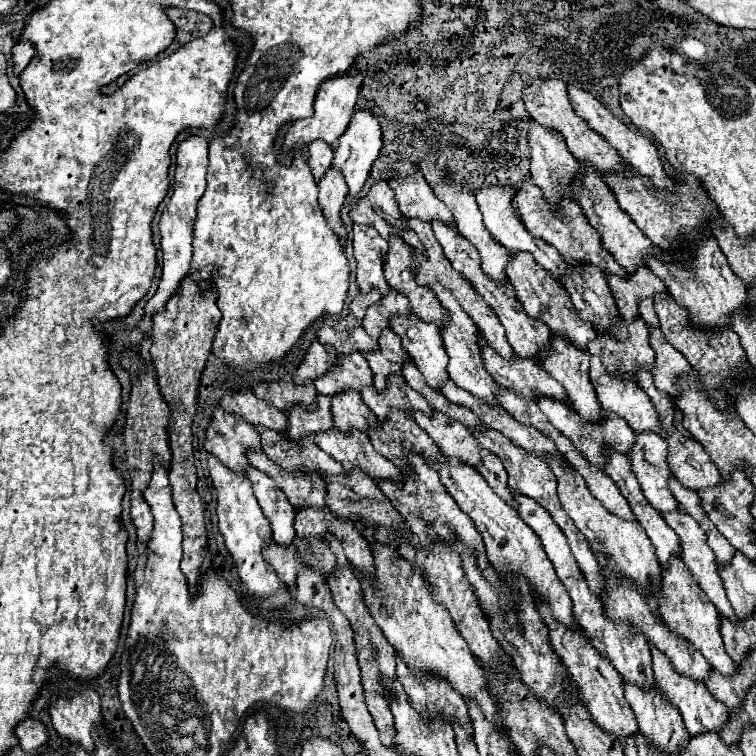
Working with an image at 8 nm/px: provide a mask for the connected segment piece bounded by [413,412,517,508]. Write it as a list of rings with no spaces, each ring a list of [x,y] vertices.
[[[415,412],[413,416],[415,416],[415,422],[437,442],[439,450],[441,450],[445,456],[457,456],[461,462],[471,464],[471,466],[487,480],[487,484],[495,490],[497,496],[501,496],[511,508],[517,508],[515,498],[513,498],[513,494],[511,494],[511,490],[509,490],[509,486],[507,486],[507,472],[505,472],[501,460],[499,460],[495,454],[491,454],[489,450],[485,450],[485,448],[479,444],[479,440],[477,440],[475,436],[471,436],[471,432],[469,432],[467,428],[463,428],[463,424],[459,424],[457,420],[447,418],[447,416],[441,414],[441,412],[435,412],[431,418],[425,416],[423,412]]]

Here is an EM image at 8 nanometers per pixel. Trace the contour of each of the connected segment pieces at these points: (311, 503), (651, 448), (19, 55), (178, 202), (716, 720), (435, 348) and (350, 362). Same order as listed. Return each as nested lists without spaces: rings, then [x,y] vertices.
[[[249,452],[247,454],[249,464],[267,472],[275,480],[275,484],[287,494],[287,500],[295,510],[299,508],[327,508],[325,496],[327,488],[323,488],[323,480],[315,474],[303,474],[303,472],[285,472],[281,470],[273,460],[269,460],[263,452]]]
[[[653,432],[637,434],[637,444],[629,458],[649,504],[661,514],[677,512],[679,504],[669,490],[669,478],[673,472],[667,464],[667,440]]]
[[[19,40],[15,46],[13,46],[13,62],[15,62],[15,74],[19,74],[29,62],[31,58],[35,56],[35,46],[31,42],[23,42]]]
[[[191,136],[179,144],[177,150],[177,170],[175,170],[175,188],[173,196],[169,198],[161,222],[159,222],[159,232],[161,232],[161,252],[163,252],[163,274],[159,280],[159,288],[155,296],[145,304],[145,318],[153,320],[155,312],[163,312],[167,300],[173,296],[175,290],[179,290],[181,280],[189,272],[189,262],[193,256],[193,228],[195,228],[195,218],[197,218],[197,204],[205,192],[205,174],[207,174],[207,140],[201,136]]]
[[[651,648],[651,654],[653,654],[653,668],[655,668],[655,686],[659,688],[661,696],[663,696],[667,702],[675,704],[675,708],[677,708],[679,714],[683,716],[683,722],[685,722],[687,732],[689,732],[691,736],[699,736],[699,734],[705,734],[705,732],[719,732],[719,728],[723,728],[723,724],[727,724],[727,716],[729,716],[727,706],[721,704],[719,700],[715,700],[715,698],[707,692],[705,684],[699,684],[699,682],[695,682],[695,680],[689,680],[689,678],[685,678],[685,676],[679,676],[679,674],[671,668],[669,660],[667,660],[661,652],[657,652],[655,648]]]
[[[415,314],[409,318],[393,318],[391,330],[399,334],[403,348],[413,358],[419,372],[425,376],[425,382],[431,388],[441,390],[449,380],[447,376],[447,352],[443,348],[441,332],[435,324],[425,324]]]
[[[353,352],[351,356],[339,356],[339,364],[331,368],[329,374],[315,380],[317,392],[325,396],[335,396],[349,388],[361,392],[365,386],[373,386],[373,372],[359,352]]]

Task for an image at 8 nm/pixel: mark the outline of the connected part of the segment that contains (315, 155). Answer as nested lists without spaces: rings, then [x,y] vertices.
[[[315,140],[315,142],[307,148],[307,154],[309,154],[311,174],[313,174],[315,182],[319,182],[319,180],[327,174],[327,170],[331,168],[333,150],[331,150],[323,140]]]

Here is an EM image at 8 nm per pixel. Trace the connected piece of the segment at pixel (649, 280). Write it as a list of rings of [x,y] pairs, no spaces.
[[[639,268],[629,280],[617,276],[607,276],[615,304],[623,320],[635,320],[639,316],[639,302],[643,298],[653,298],[655,294],[667,294],[663,280],[659,280],[651,270]]]

